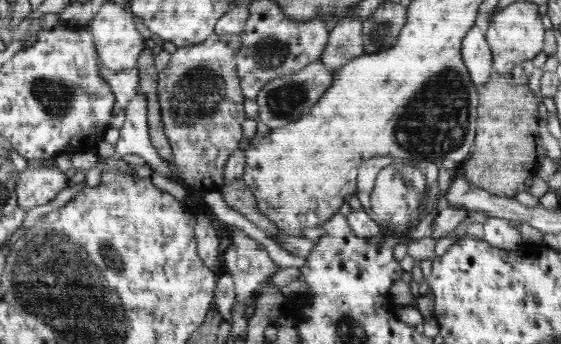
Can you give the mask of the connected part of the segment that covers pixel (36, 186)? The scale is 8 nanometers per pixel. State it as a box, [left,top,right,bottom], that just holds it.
[16,167,67,211]

